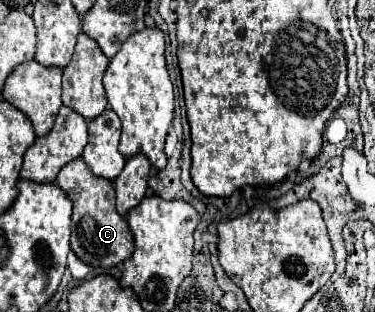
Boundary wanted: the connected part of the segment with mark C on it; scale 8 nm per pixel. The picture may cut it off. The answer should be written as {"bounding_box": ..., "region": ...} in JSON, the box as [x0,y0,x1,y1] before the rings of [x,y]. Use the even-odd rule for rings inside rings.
{"bounding_box":[56,158,134,268],"region":[[[76,158],[60,170],[56,184],[74,202],[72,236],[70,236],[70,244],[72,244],[74,254],[80,260],[84,260],[86,264],[100,266],[100,268],[112,268],[118,262],[124,262],[134,250],[134,236],[128,228],[128,222],[124,220],[124,216],[118,214],[116,206],[114,206],[112,182],[92,174],[92,170],[86,166],[86,162],[82,158]]]}

